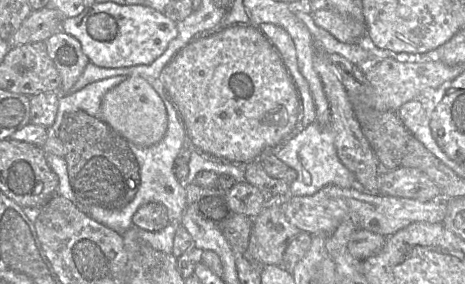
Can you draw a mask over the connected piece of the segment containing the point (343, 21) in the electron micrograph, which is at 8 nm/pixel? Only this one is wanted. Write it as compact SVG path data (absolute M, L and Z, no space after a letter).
M330 7L312 13L316 26L323 28L335 39L346 44L362 44L365 40L366 23L341 15Z

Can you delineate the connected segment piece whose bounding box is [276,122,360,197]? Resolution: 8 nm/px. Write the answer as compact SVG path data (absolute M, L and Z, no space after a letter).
M315 122L298 130L276 151L276 157L297 173L297 178L289 184L289 196L312 196L328 185L360 189L355 175L339 159L334 139L330 127L323 127Z

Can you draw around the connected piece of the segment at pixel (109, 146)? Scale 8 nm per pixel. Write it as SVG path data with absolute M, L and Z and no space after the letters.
M77 110L64 115L56 136L66 149L70 186L80 204L119 211L134 199L140 186L137 159L128 141L108 124Z

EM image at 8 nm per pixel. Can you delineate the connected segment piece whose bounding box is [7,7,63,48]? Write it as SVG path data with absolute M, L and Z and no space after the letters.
M44 7L33 10L20 28L7 40L10 48L34 42L45 42L61 28L63 17L58 10Z

